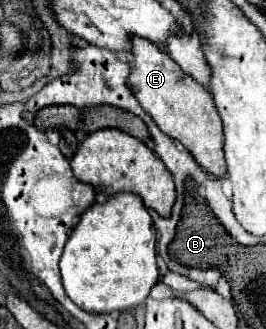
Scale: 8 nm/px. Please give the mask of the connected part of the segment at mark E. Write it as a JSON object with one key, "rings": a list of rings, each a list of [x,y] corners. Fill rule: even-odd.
{"rings":[[[131,36],[131,54],[133,62],[127,84],[141,108],[145,108],[145,112],[167,136],[179,140],[193,154],[201,168],[217,178],[223,176],[223,126],[209,90],[193,80],[189,74],[185,74],[167,52],[141,36]]]}

